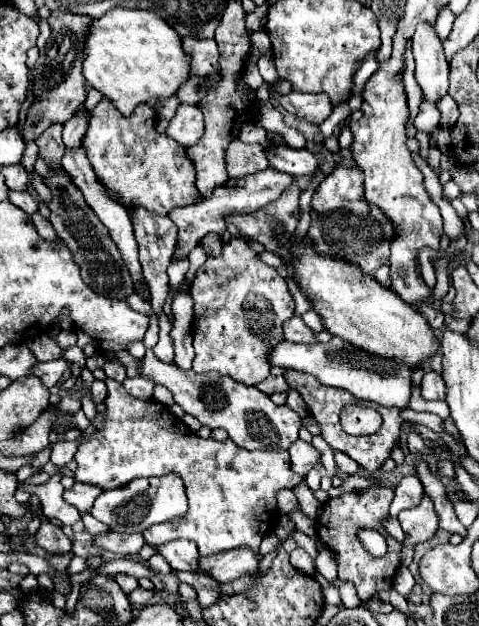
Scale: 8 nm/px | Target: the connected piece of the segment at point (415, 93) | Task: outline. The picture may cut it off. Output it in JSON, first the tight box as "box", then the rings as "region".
{"box":[403,44,421,137],"region":[[[407,44],[405,52],[405,71],[403,75],[403,83],[407,95],[408,107],[410,110],[410,117],[407,123],[407,135],[408,137],[414,137],[416,135],[416,129],[413,126],[413,121],[419,112],[419,106],[421,103],[421,89],[414,78],[415,62],[412,55],[412,45]]]}

